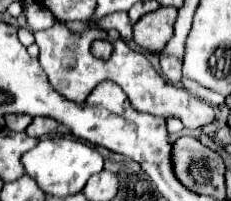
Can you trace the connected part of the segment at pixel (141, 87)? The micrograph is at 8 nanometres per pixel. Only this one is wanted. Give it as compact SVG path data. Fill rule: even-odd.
M55 23L49 29L35 31L35 43L39 45L39 61L43 71L47 73L53 89L61 93L65 99L83 103L89 93L103 81L113 81L117 83L131 99L131 105L137 111L147 111L151 115L161 115L161 117L179 117L185 129L189 131L201 131L205 125L209 125L215 119L213 107L197 99L195 95L187 93L179 85L171 83L169 79L161 77L153 65L147 61L147 57L135 49L131 49L121 37L119 39L109 39L109 35L101 29L85 29L85 31L69 31L65 23ZM97 39L105 39L113 45L113 53L107 61L95 57L91 53L91 43Z

